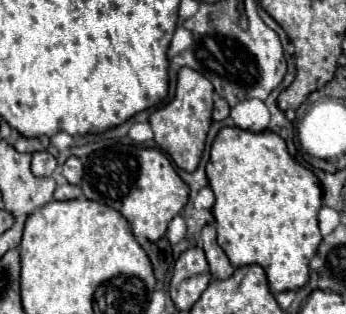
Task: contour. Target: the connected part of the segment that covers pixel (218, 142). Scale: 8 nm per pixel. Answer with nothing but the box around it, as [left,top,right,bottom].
[207,126,321,294]

